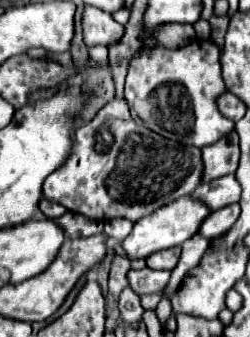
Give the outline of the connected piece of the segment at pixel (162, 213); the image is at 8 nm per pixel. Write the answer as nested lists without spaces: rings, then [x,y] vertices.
[[[193,195],[189,197],[181,197],[179,201],[171,203],[171,205],[165,205],[163,209],[157,209],[155,213],[143,217],[141,221],[135,223],[131,235],[123,241],[123,249],[127,251],[129,259],[145,259],[157,251],[163,251],[163,249],[169,249],[169,247],[177,247],[181,245],[183,241],[191,239],[197,231],[199,231],[199,225],[205,221],[205,217],[211,215],[213,209],[209,209],[203,201],[195,199]]]

